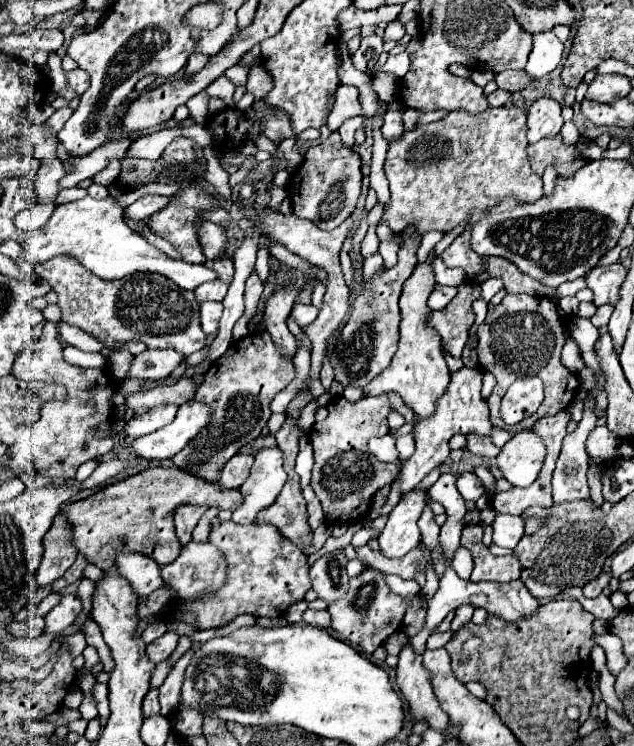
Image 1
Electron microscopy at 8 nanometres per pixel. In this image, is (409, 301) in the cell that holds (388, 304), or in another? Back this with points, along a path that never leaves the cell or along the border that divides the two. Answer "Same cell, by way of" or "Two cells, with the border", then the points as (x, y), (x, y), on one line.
Two cells, with the border (370, 382), (390, 365), (396, 353), (401, 320), (399, 299), (404, 282), (413, 274), (417, 266)

